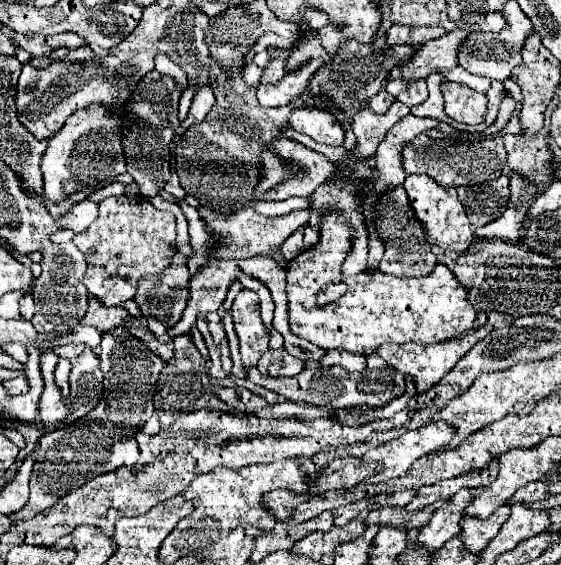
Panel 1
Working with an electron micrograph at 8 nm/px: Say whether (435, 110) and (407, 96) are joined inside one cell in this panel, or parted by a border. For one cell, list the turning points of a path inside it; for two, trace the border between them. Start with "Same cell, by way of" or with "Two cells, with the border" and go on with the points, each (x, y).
Two cells, with the border (410, 109), (412, 107), (418, 106), (419, 104), (422, 104), (423, 102), (425, 102), (425, 100), (427, 100), (428, 86), (426, 85), (426, 79)

